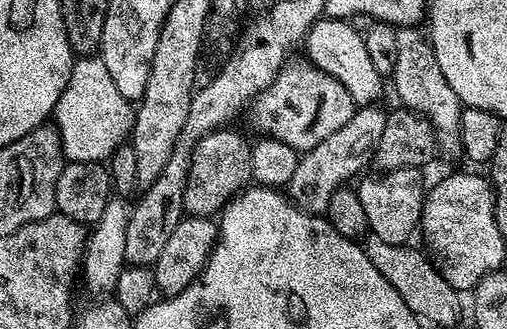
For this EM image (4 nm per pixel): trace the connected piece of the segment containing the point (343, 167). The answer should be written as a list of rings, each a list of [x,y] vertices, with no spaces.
[[[379,105],[360,106],[353,117],[345,121],[341,129],[337,129],[337,133],[325,137],[321,145],[300,154],[297,173],[293,173],[285,188],[295,206],[312,213],[326,212],[329,197],[333,197],[333,193],[337,193],[337,189],[351,181],[351,178],[354,180],[366,163],[372,162],[375,146],[381,141],[381,133],[385,133],[385,121],[388,117],[388,112],[381,108]]]

